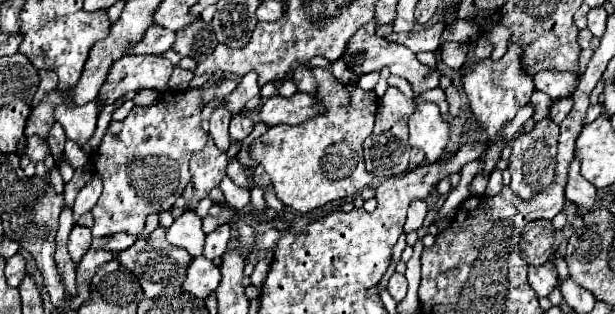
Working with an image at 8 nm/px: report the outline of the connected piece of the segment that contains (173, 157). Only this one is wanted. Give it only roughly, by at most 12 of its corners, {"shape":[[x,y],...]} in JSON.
{"shape":[[202,88],[110,122],[94,238],[142,234],[202,150]]}

